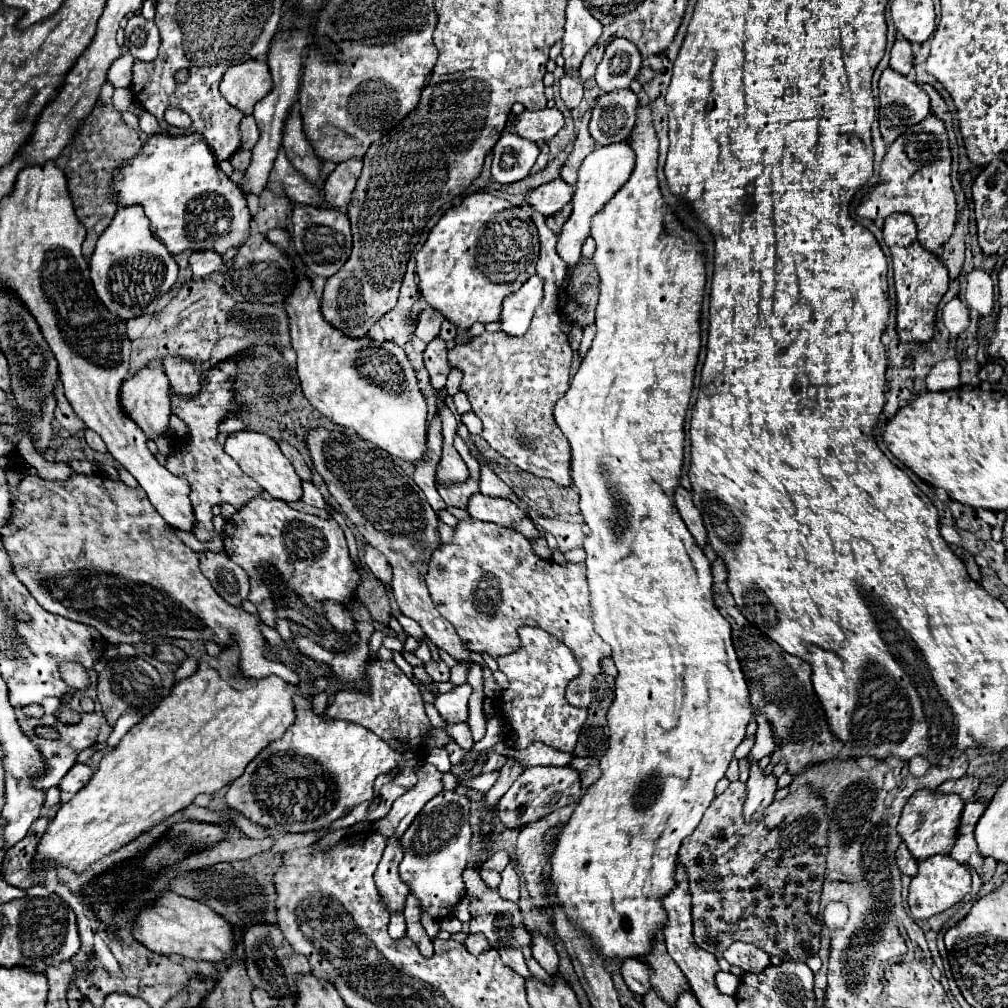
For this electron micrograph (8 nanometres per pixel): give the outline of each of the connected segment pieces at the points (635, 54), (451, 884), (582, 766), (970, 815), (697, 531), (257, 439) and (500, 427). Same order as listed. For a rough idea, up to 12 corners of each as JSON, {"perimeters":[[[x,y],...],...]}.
{"perimeters":[[[626,38],[608,44],[596,70],[602,92],[630,88],[642,64]],[[440,792],[404,836],[400,878],[444,918],[466,894],[470,798]],[[574,758],[584,788],[600,778],[598,758]],[[978,800],[966,802],[960,834],[974,832],[986,810]],[[676,488],[676,506],[698,546],[706,546],[706,528],[690,492]],[[232,432],[224,450],[272,498],[296,502],[302,480],[278,442]],[[534,208],[544,300],[528,332],[448,350],[482,438],[570,486],[552,418],[572,348],[556,312],[568,266]]]}

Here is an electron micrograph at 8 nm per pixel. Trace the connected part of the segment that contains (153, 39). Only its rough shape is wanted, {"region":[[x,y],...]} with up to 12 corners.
{"region":[[140,14],[126,24],[124,50],[142,62],[158,56],[160,34]]}

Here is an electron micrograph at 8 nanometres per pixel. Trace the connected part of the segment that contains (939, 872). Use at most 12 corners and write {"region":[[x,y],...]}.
{"region":[[936,854],[918,864],[908,890],[916,920],[958,904],[970,870]]}

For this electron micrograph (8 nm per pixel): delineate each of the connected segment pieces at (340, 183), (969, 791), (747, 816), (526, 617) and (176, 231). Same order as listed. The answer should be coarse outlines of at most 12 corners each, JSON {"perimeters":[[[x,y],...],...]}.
{"perimeters":[[[358,158],[338,164],[324,184],[326,200],[346,208],[360,172]],[[962,776],[946,782],[946,792],[966,802],[976,794],[980,780]],[[752,762],[744,822],[772,804],[776,778]],[[470,518],[432,552],[436,610],[472,652],[520,648],[538,626],[580,666],[588,708],[610,646],[584,564]],[[200,134],[152,136],[114,176],[170,254],[250,236]]]}

